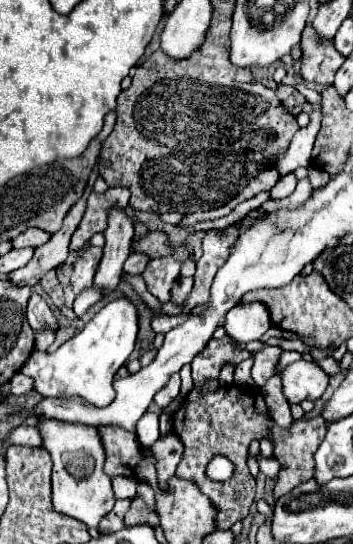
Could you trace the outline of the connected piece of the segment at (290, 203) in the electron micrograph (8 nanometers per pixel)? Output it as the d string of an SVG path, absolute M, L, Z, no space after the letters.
M301 178L291 196L287 196L283 200L269 200L269 202L265 202L261 206L261 210L269 210L269 212L271 210L295 210L295 208L299 208L301 204L305 204L311 198L311 192L313 192L313 188L311 188L309 178Z

